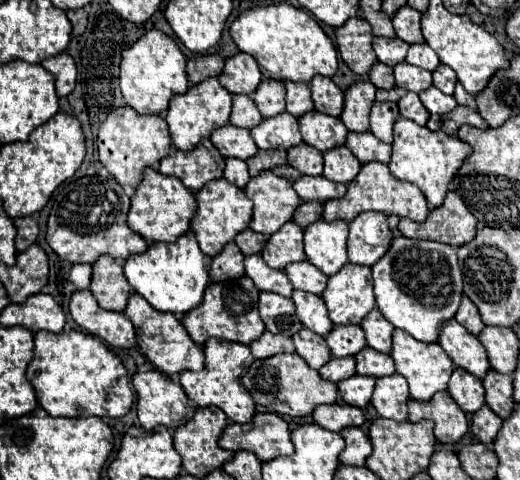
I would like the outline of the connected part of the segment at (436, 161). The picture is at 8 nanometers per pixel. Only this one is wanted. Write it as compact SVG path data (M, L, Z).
M400 118L394 126L394 142L392 142L392 158L390 158L390 172L406 182L416 184L428 200L430 208L438 208L444 202L448 192L448 184L458 172L464 158L470 156L470 146L464 144L456 136L448 136L444 132L432 132L426 126L418 126L412 120Z

